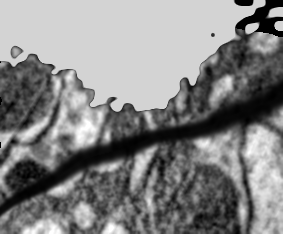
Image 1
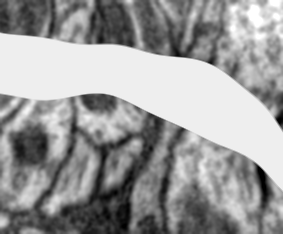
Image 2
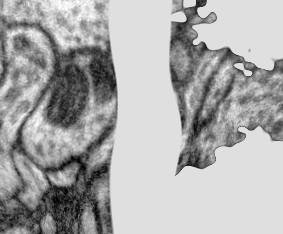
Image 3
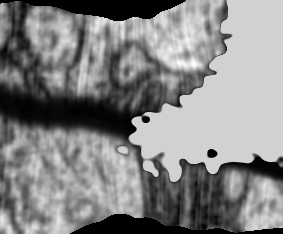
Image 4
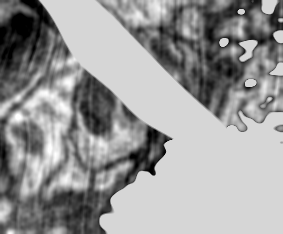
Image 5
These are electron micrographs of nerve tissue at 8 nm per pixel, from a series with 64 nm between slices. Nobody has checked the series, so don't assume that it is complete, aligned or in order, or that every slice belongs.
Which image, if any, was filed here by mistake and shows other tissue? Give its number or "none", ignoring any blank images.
none

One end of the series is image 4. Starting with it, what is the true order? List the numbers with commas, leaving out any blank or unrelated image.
4, 5, 2, 3, 1

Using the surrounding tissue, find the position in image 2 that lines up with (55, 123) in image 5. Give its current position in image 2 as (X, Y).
(55, 119)

